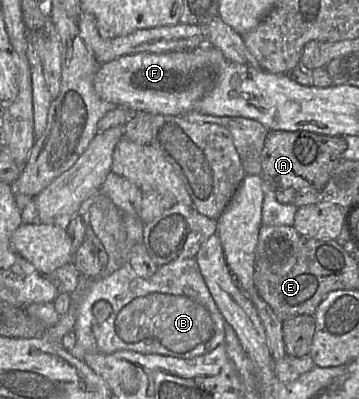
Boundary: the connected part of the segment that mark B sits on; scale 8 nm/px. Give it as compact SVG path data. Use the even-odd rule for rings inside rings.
M195 258L160 266L149 278L138 276L126 263L88 287L77 308L74 332L77 344L69 353L81 361L86 353L111 354L119 350L192 359L223 344L225 319Z

